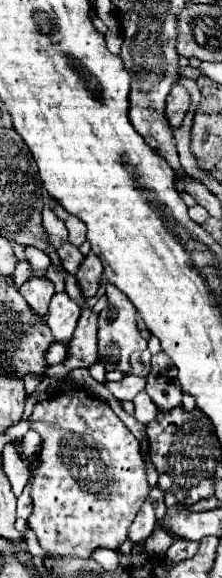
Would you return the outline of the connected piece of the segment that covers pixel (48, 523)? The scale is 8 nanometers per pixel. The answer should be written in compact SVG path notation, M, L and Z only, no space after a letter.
M73 388L67 394L37 404L28 422L30 429L39 432L43 438L39 468L31 486L33 512L29 516L29 524L35 530L41 548L47 554L83 558L89 558L97 548L117 550L127 540L127 530L151 490L139 440L127 430L109 404L87 396L87 390L83 388Z

